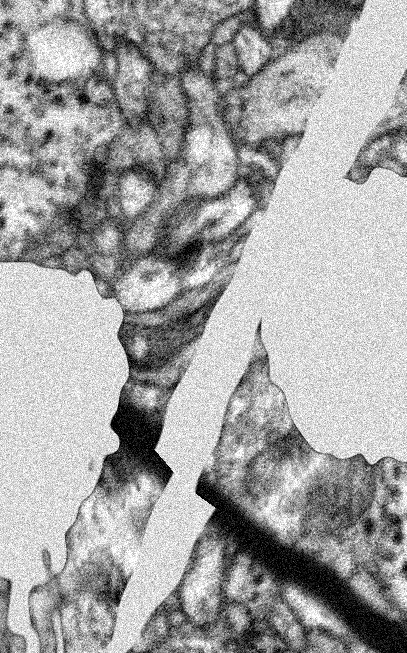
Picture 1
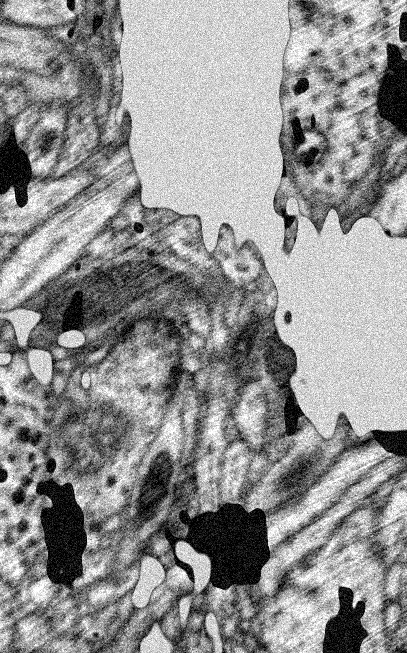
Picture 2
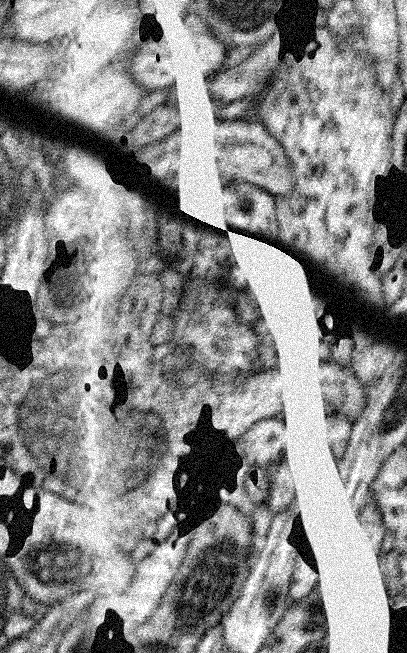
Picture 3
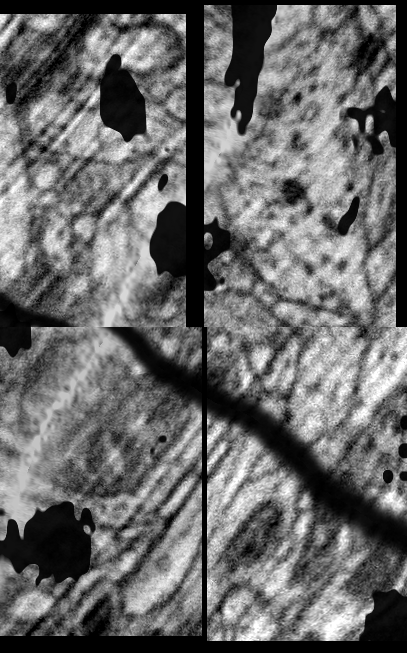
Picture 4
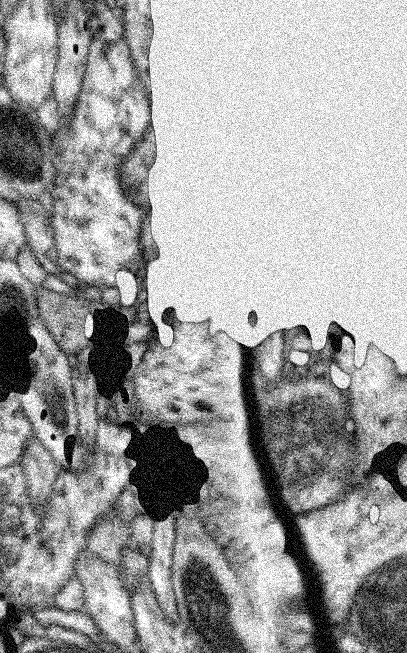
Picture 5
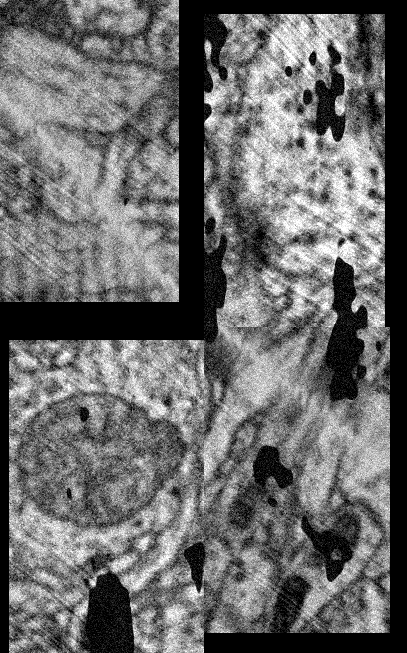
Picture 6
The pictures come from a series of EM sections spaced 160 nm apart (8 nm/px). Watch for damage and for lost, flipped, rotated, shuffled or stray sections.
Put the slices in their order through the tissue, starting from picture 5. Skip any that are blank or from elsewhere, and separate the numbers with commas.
5, 3, 4, 6, 1, 2

